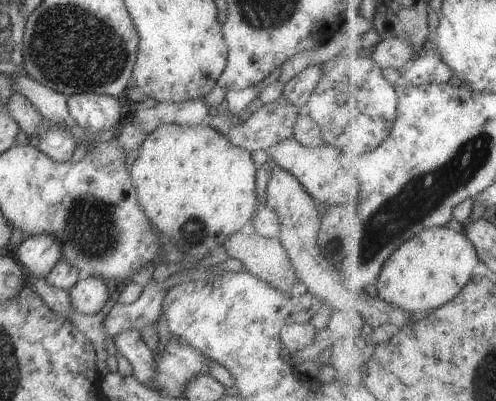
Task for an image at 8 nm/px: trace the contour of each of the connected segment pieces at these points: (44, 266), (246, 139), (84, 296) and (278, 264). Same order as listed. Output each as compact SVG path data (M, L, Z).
M51 233L28 235L18 245L15 254L25 275L45 276L62 258L61 241Z
M281 95L273 102L261 103L248 118L234 117L229 124L223 122L223 117L214 116L209 126L218 130L227 140L236 147L245 149L248 153L253 150L264 150L269 152L279 141L292 138L292 128L295 119L298 117L300 108L292 105Z
M87 277L78 279L66 293L73 309L84 315L92 315L103 308L115 293L115 288L103 279Z
M248 229L231 233L222 242L224 251L228 258L235 258L243 265L243 270L255 275L259 280L271 285L274 289L283 291L287 296L290 295L293 284L297 283L296 274L292 269L290 260L287 258L285 250L281 246L278 237L262 237L249 232Z

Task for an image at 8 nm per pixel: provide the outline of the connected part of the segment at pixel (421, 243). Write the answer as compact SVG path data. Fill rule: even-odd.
M456 224L429 227L404 242L387 258L373 292L407 313L434 311L450 303L469 281L475 280L473 270L479 262L474 243Z

